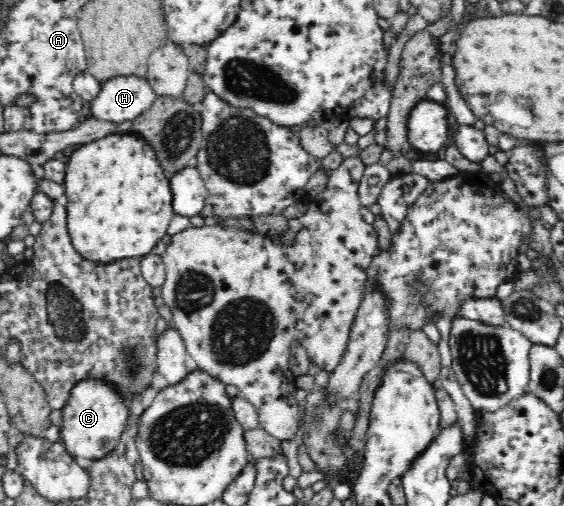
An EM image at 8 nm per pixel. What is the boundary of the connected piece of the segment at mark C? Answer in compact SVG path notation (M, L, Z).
M83 381L79 383L71 395L71 400L63 409L63 422L60 428L60 439L64 442L66 453L71 457L100 460L115 452L126 430L126 420L130 410L124 399L120 399L114 388L102 381Z

